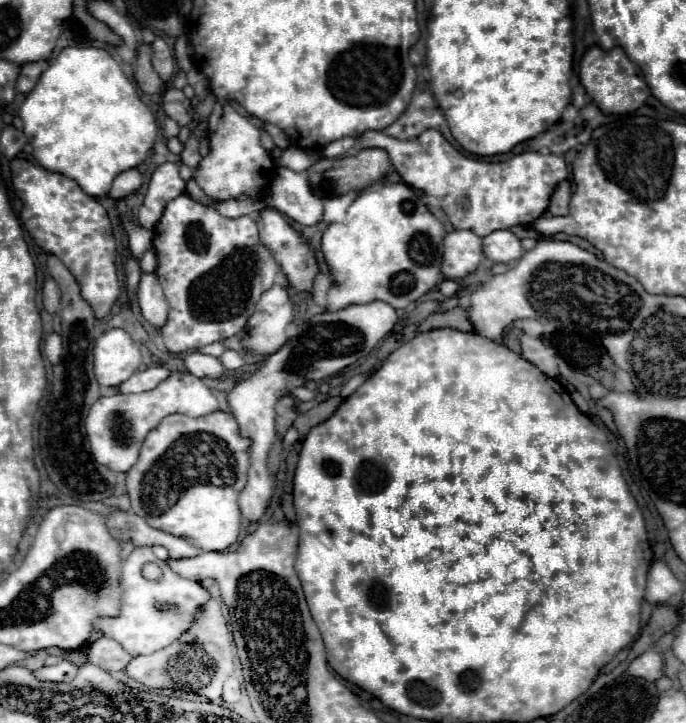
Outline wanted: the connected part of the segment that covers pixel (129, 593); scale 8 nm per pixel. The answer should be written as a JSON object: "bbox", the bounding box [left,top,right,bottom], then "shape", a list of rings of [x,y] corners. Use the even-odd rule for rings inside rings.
{"bbox":[99,546,209,656],"shape":[[[139,546],[129,554],[129,558],[123,564],[121,614],[111,620],[101,620],[99,630],[105,636],[115,636],[115,640],[119,640],[119,644],[123,644],[123,648],[127,648],[127,652],[131,652],[133,656],[151,654],[151,652],[175,642],[191,626],[195,610],[199,606],[203,606],[205,600],[209,600],[209,592],[201,584],[181,578],[177,572],[173,572],[169,568],[169,564],[165,560],[159,560],[151,548]],[[147,562],[157,562],[163,568],[163,578],[159,582],[149,582],[141,576],[141,568]],[[157,602],[171,604],[171,606],[175,606],[175,610],[157,610],[155,608]]]}

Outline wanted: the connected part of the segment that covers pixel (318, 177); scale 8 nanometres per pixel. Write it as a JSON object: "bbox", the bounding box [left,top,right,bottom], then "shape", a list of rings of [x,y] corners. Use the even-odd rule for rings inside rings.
{"bbox":[307,148,389,198],"shape":[[[367,148],[367,150],[361,150],[359,156],[321,158],[307,172],[309,172],[309,186],[311,186],[313,194],[319,198],[333,198],[333,196],[357,192],[357,190],[363,190],[371,184],[381,182],[389,172],[389,158],[387,158],[387,152],[383,152],[381,148],[375,148],[375,150]],[[373,162],[375,162],[375,166],[373,166]],[[357,164],[359,164],[359,172],[357,172]],[[373,170],[375,170],[375,180],[373,180]]]}

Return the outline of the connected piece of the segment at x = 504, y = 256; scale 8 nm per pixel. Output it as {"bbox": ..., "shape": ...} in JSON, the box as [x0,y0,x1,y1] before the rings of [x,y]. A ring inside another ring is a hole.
{"bbox":[483,230,523,264],"shape":[[[497,230],[483,238],[483,252],[491,262],[509,264],[523,256],[523,246],[511,230]]]}

